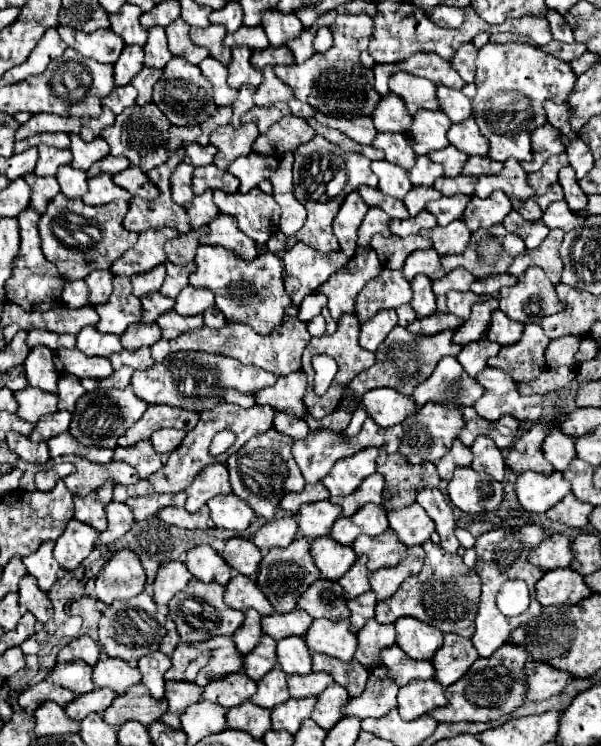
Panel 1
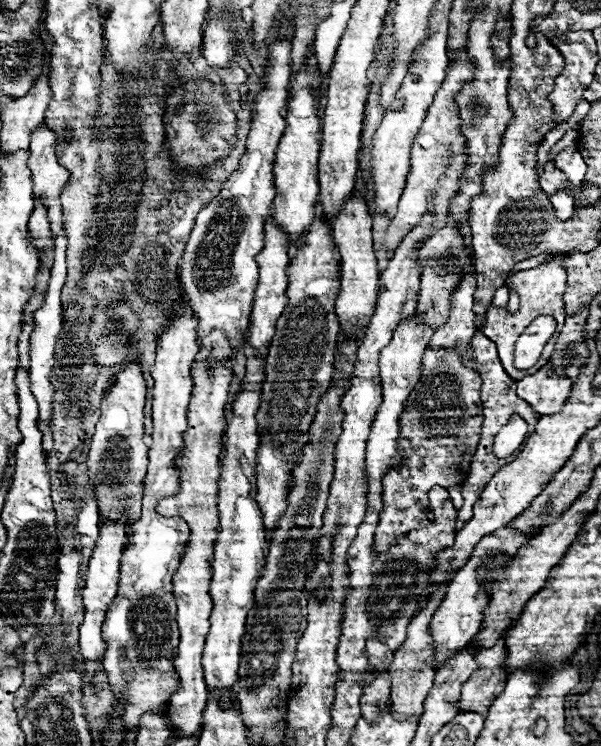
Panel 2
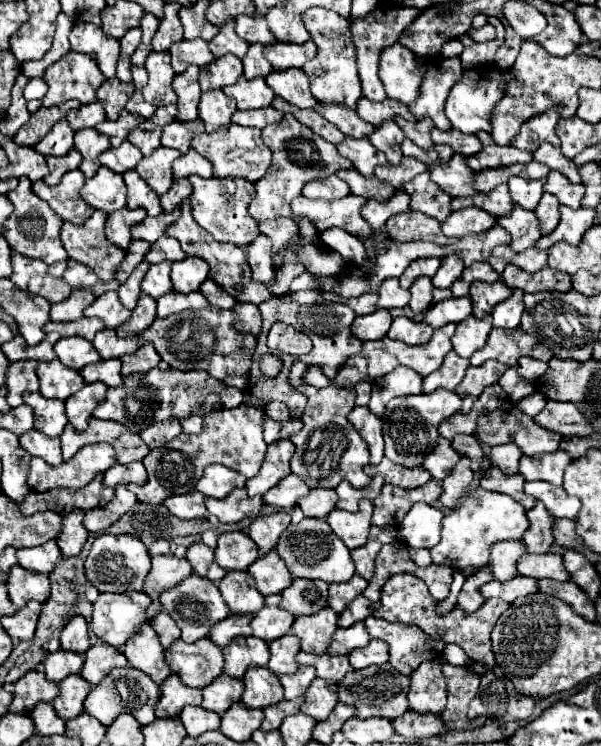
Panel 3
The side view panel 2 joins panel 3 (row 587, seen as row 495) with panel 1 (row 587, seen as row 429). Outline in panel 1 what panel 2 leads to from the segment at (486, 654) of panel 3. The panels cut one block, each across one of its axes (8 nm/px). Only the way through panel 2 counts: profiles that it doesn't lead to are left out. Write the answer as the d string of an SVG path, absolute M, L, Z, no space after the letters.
M432 540L422 544L426 558L420 574L410 576L392 598L378 602L376 606L376 620L380 624L392 624L396 618L412 616L420 622L426 622L440 632L454 632L464 638L474 634L474 618L478 612L478 598L480 598L480 576L474 568L468 568L460 554L448 554Z

